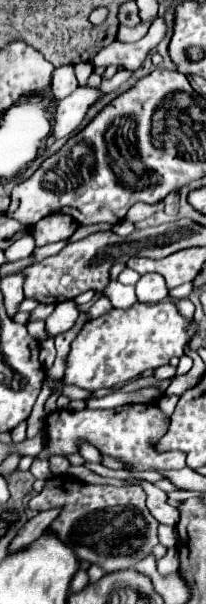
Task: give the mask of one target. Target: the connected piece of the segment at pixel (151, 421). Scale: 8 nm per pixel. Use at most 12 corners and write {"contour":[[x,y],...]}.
{"contour":[[178,397],[113,411],[58,409],[38,457],[90,441],[132,471],[182,469],[182,451],[158,453]]}

